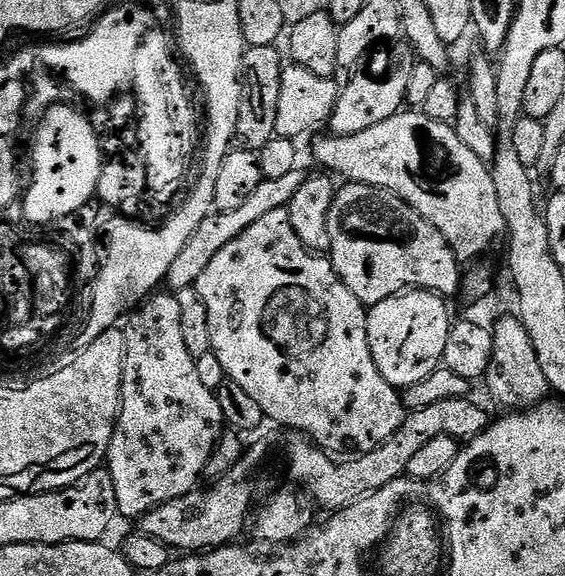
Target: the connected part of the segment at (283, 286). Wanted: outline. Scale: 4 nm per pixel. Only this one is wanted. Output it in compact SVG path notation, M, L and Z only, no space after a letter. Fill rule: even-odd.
M288 208L270 211L268 215L263 215L263 219L251 223L251 227L247 227L247 231L239 235L239 239L231 239L231 243L227 243L227 247L223 247L223 251L219 251L219 255L215 255L211 263L207 263L207 271L199 275L195 288L199 291L199 299L203 299L203 304L207 307L207 327L211 327L212 353L219 359L219 363L223 363L226 378L239 383L240 387L259 403L269 421L278 421L279 424L286 425L286 430L305 434L330 455L369 453L391 440L399 431L407 416L407 408L399 390L391 383L387 383L387 379L379 375L379 367L375 367L375 359L367 343L366 306L362 305L359 299L355 299L355 295L351 295L351 291L335 271L332 260L320 253L312 253L299 239L299 235L295 235L295 227L291 227Z

